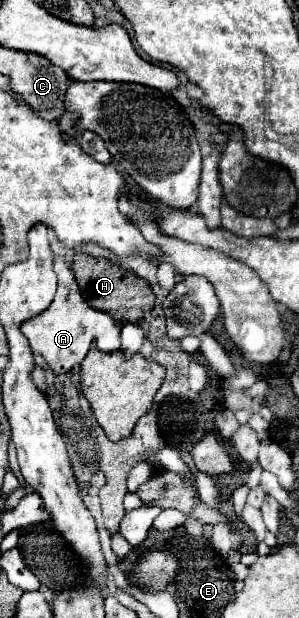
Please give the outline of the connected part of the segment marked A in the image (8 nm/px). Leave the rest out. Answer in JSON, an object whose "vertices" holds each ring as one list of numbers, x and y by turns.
{"vertices":[[55,255,55,271,59,275,59,289,55,293,53,303,39,317,31,317,29,321,25,321,21,329,35,355,41,355,55,373,67,373,85,359,85,355,89,353,89,345,93,341,97,341,97,347,105,353,119,351,121,349,119,333,123,325,115,321,111,315,101,313,87,305,73,277,71,267,59,255]]}

